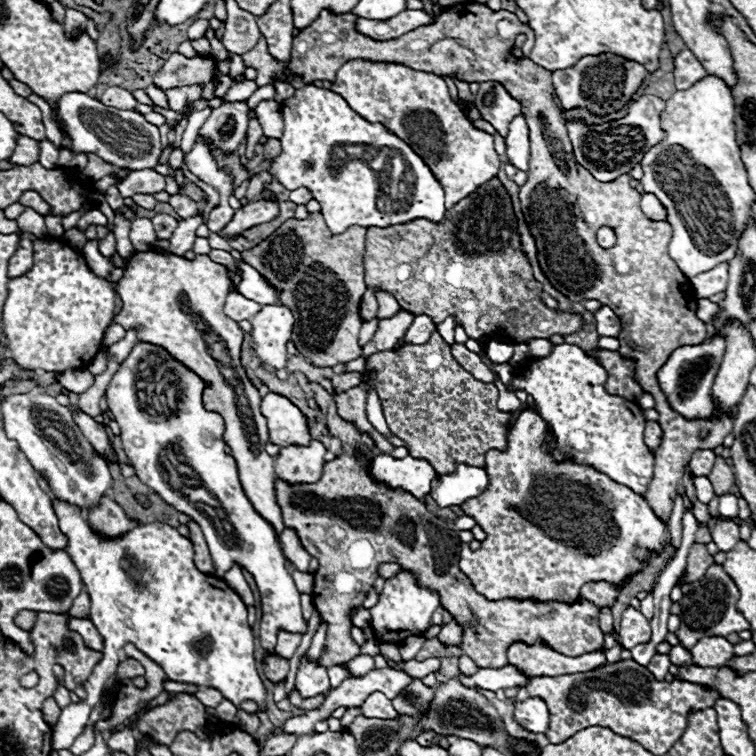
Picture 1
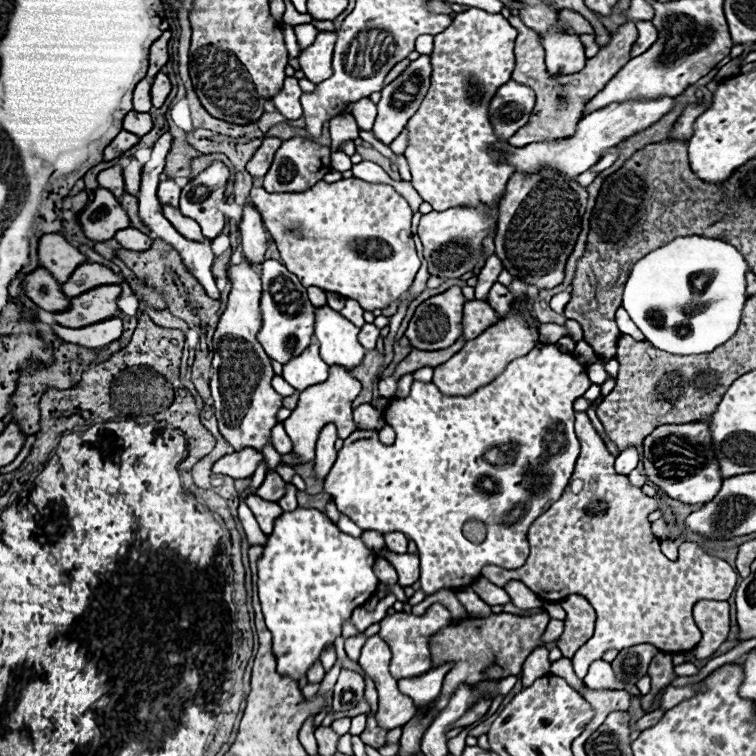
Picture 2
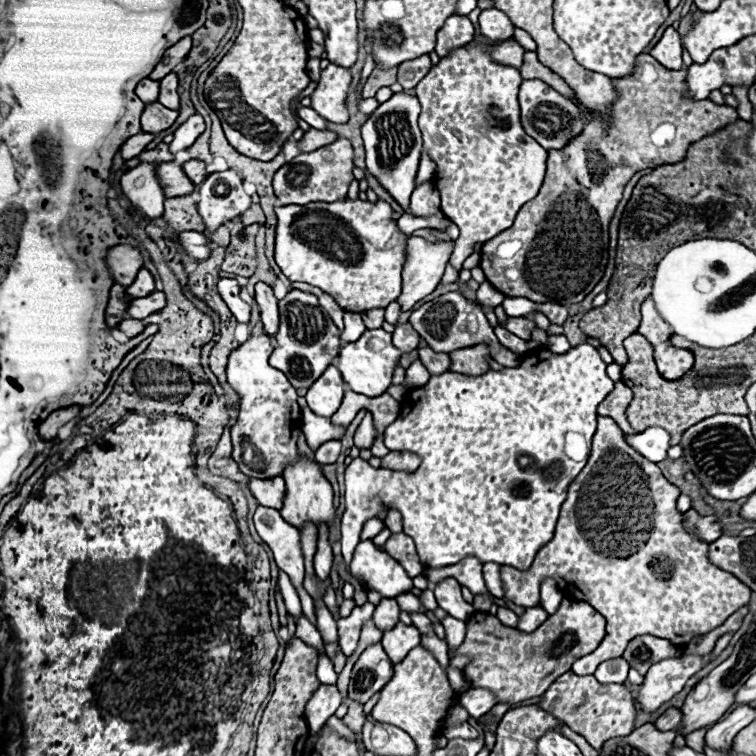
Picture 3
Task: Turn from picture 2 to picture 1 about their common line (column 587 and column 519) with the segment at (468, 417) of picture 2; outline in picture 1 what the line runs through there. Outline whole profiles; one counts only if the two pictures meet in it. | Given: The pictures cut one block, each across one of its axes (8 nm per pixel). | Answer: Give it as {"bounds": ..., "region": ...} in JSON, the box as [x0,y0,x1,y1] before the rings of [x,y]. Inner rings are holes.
{"bounds":[506,344,654,494],"region":[[[558,344],[544,358],[530,358],[524,362],[522,374],[516,374],[512,382],[506,386],[510,392],[524,390],[534,400],[534,412],[548,420],[548,428],[552,428],[552,436],[556,438],[556,448],[552,450],[552,458],[556,464],[560,460],[572,460],[574,464],[588,464],[598,472],[604,472],[618,484],[632,488],[638,494],[648,490],[654,472],[654,452],[644,444],[644,416],[636,402],[624,400],[622,396],[612,396],[606,392],[606,370],[590,356],[584,354],[582,348],[572,344]]]}

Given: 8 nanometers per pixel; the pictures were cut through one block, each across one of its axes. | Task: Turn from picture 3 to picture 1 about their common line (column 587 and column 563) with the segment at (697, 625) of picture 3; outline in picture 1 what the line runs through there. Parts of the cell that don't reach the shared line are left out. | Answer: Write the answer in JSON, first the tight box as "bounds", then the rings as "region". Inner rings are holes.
{"bounds":[458,410,670,676],"region":[[[522,410],[520,416],[516,418],[516,422],[508,428],[508,448],[506,448],[504,452],[492,448],[492,450],[488,450],[486,456],[484,456],[484,470],[486,470],[486,474],[488,474],[488,488],[486,488],[480,496],[476,496],[476,498],[472,498],[472,500],[466,500],[466,502],[460,506],[462,512],[464,512],[466,516],[474,518],[474,522],[486,532],[486,540],[480,544],[480,550],[474,551],[470,549],[467,543],[462,543],[458,566],[460,566],[460,570],[468,576],[468,580],[472,582],[474,590],[476,590],[478,594],[486,596],[488,600],[502,600],[502,598],[520,598],[520,600],[524,600],[524,598],[532,598],[532,600],[558,600],[558,602],[568,602],[568,604],[572,604],[572,602],[576,602],[576,600],[580,598],[580,586],[582,586],[582,584],[586,584],[586,582],[600,582],[600,580],[602,580],[602,582],[622,582],[622,580],[626,580],[628,576],[632,576],[634,572],[638,572],[640,566],[644,564],[644,560],[646,560],[652,552],[658,552],[660,548],[664,548],[664,546],[668,544],[668,536],[670,536],[670,534],[668,534],[666,524],[662,524],[662,522],[654,516],[654,512],[650,510],[650,506],[646,504],[646,500],[644,500],[640,494],[632,492],[630,488],[626,488],[626,486],[622,486],[622,484],[616,484],[616,482],[610,480],[606,474],[600,474],[600,472],[596,472],[596,470],[590,468],[590,466],[578,466],[578,464],[572,464],[572,462],[554,464],[552,458],[550,458],[550,454],[546,454],[546,452],[542,450],[542,444],[544,444],[546,440],[552,444],[550,436],[548,436],[548,432],[546,432],[546,422],[544,422],[536,412],[532,412],[532,410]],[[514,642],[508,648],[508,664],[520,668],[522,674],[526,676],[562,676],[562,674],[578,674],[594,670],[606,664],[606,660],[604,660],[604,650],[568,658],[540,644],[526,646]]]}

